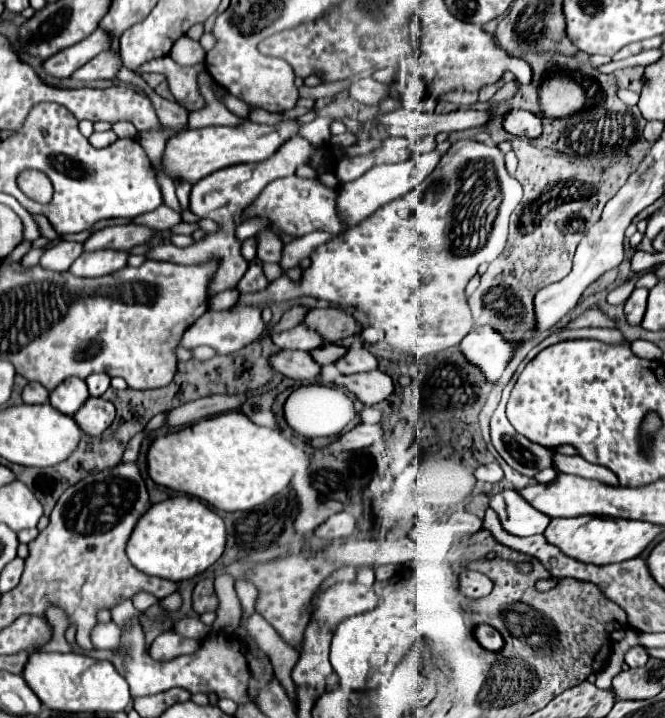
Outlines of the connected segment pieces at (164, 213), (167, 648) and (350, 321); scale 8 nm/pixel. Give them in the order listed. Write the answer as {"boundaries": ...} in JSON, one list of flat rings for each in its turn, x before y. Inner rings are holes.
{"boundaries":[[[161,205,161,207,157,207,157,209,151,211,151,213,143,213,143,215,135,217,133,221,135,221,135,223,149,225,149,227,159,229,159,231,165,231,165,229,171,229,171,227,179,225,183,219,181,219,181,215,179,215,177,211,173,211,171,207]],[[165,631,153,641,149,655,153,659,175,659,179,655,187,655,187,653,193,653,197,649,199,649,199,641,181,637,173,631]],[[339,307,311,309,305,317,305,323,313,329,321,329,321,333,335,333,335,339,345,339,361,331,361,325,353,319,353,315]]]}

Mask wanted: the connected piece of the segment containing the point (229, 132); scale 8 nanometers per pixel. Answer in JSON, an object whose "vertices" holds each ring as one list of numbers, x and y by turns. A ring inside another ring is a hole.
{"vertices":[[247,121,241,127,203,127,181,131,179,135,167,141,161,157,161,169,167,177,171,177,171,181,197,183,199,179,223,167,237,163,257,163,271,157,289,137,293,137,299,131,299,127,299,123,279,123,271,127]]}

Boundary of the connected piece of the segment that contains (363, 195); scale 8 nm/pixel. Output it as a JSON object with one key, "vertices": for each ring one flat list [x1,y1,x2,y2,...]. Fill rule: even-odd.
{"vertices":[[429,151,429,153,421,153,421,155,413,155,411,159,403,161,403,163,395,163,395,165,377,165,373,169,369,169,367,173,363,173,359,179,343,183,339,187,339,197,337,197,337,207,339,213,343,215,345,223,349,227,361,223,363,219,367,219,371,213,375,213,381,205,403,197,407,191,411,191,413,187,417,187,439,163,441,155,437,151]]}

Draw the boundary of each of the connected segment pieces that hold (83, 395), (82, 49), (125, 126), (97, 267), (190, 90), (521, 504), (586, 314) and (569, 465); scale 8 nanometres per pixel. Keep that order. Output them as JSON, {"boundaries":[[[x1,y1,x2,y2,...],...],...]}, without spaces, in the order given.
{"boundaries":[[[71,377,71,379,65,379,59,387,55,387,51,393,49,393,49,403,65,413,65,415,75,415,75,411,89,399,89,391,87,391,87,385,83,379,79,377]],[[97,27,97,31,91,33,87,39,79,41,77,45,67,47,59,55,53,55,51,59,47,59,43,67,47,73,51,73,55,77,71,77,79,67,83,67,95,55,105,51,107,43,111,43,111,39,107,39,107,35,103,35,103,31,99,31,99,27]],[[127,121,115,123,113,131,117,133,117,137,125,137,125,139,135,139,137,137,137,129,133,127,133,123,127,123]],[[87,251,75,263,71,265,71,273,77,277,103,277,109,273,115,273,127,265,129,253,125,251]],[[161,57,161,59,147,63,137,73,141,75,141,73,153,73,155,71,155,73,165,75,169,91,175,97,175,101,181,103,189,111,199,111,205,107,205,99,199,93,199,81,197,81,197,77,203,69,205,69,203,63,183,67,183,65,177,65,171,57]],[[501,491,489,495,489,507,495,509,505,531,519,537,543,533,551,521,547,515,525,503,515,491]],[[589,307,577,319,563,325,559,331,563,331,563,329,583,329,583,327,609,327,609,329,615,329,615,321,611,321,611,317,605,311,601,311,599,307]],[[553,451,553,463,561,473,579,475,579,477,587,477,587,479,597,479,597,481,613,485,613,487,619,485,618,477,613,471,609,471,607,467,589,463,583,457,567,457,567,455,561,455,561,453]]]}

